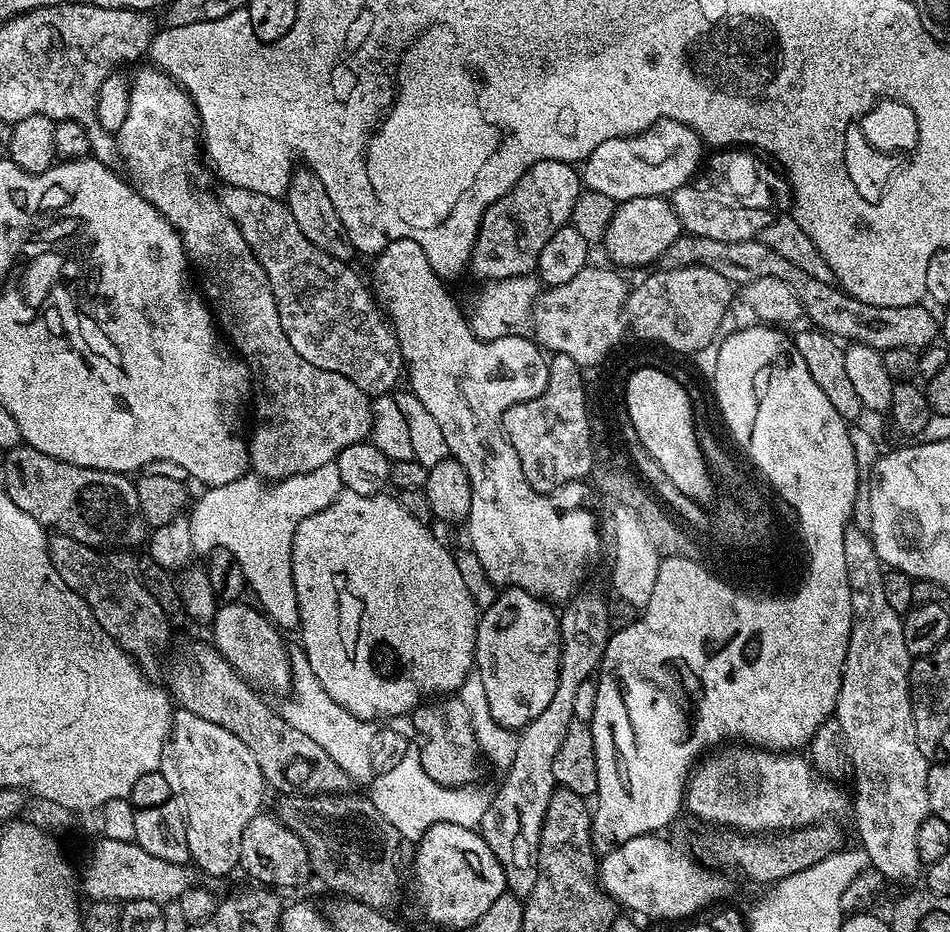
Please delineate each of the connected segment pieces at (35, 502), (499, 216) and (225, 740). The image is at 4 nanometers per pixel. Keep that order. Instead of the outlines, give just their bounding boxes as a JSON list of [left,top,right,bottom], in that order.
[[2,443,146,549],[470,160,581,282],[158,710,266,876]]

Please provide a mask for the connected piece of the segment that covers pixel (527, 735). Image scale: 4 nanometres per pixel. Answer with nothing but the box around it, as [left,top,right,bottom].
[478,591,608,898]

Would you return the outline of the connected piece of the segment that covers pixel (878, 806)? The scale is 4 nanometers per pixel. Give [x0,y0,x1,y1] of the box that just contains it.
[834,526,930,882]

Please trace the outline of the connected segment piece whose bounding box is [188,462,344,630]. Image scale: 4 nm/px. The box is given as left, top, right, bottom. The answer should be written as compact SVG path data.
M330 463L318 466L318 470L310 470L306 474L291 476L285 480L265 482L255 474L245 474L236 482L226 482L226 486L208 488L200 496L200 501L193 503L188 516L190 536L195 551L207 554L216 548L226 549L234 555L242 566L247 587L256 594L259 607L276 626L282 630L295 629L299 625L300 610L297 606L297 594L292 578L292 539L298 522L310 518L310 514L318 514L329 508L344 488L342 478L338 478L338 466Z

